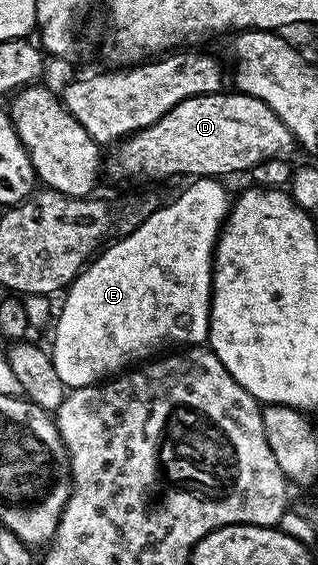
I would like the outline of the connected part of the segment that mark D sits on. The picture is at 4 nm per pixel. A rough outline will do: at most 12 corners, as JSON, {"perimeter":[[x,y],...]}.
{"perimeter":[[193,96],[121,139],[124,179],[226,177],[292,156],[263,101]]}

